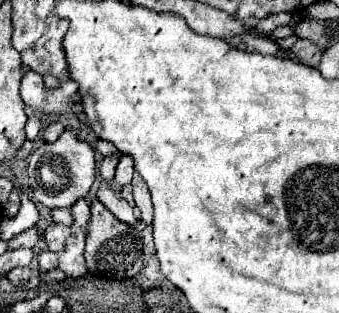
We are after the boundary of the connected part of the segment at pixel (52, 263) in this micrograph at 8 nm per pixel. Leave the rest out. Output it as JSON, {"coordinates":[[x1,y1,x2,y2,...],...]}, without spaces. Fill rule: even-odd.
{"coordinates":[[48,250,38,254,39,270,42,274,48,274,50,270,58,268,58,255]]}

